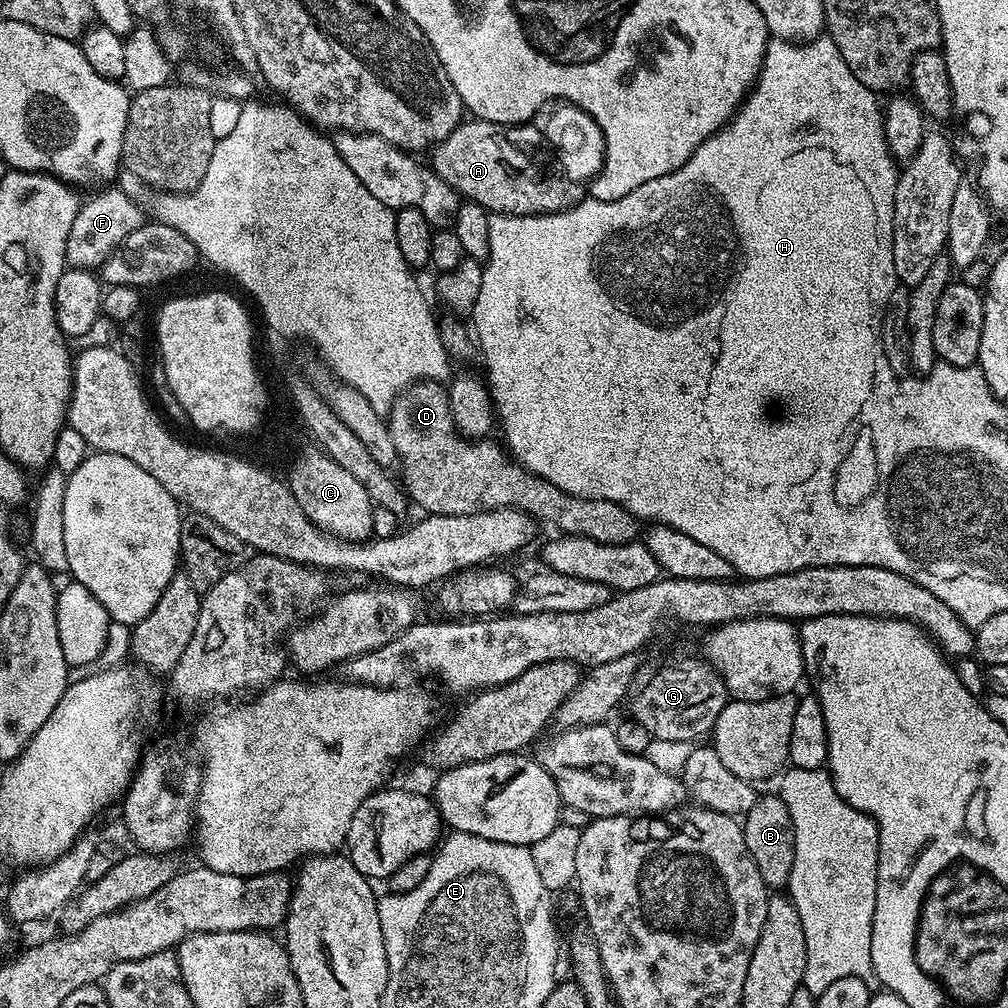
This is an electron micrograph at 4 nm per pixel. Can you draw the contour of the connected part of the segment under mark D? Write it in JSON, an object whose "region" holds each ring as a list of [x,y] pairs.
{"region":[[[422,380],[405,388],[404,391],[396,395],[395,402],[392,403],[392,407],[388,409],[386,413],[386,423],[388,426],[388,436],[394,440],[394,450],[398,452],[398,472],[401,472],[401,474],[404,475],[404,480],[402,479],[402,487],[407,493],[409,501],[411,501],[415,507],[417,504],[418,507],[425,508],[423,510],[425,513],[434,515],[472,515],[475,512],[494,511],[496,508],[517,508],[535,518],[537,521],[540,521],[542,524],[544,522],[549,524],[552,528],[557,528],[557,530],[560,531],[557,533],[563,534],[564,536],[585,536],[599,544],[631,544],[641,535],[641,521],[633,516],[632,513],[627,512],[618,502],[610,502],[609,500],[587,500],[581,496],[565,496],[564,492],[555,488],[550,481],[541,480],[540,477],[529,472],[523,464],[513,459],[513,457],[509,455],[501,445],[500,449],[498,445],[491,444],[491,439],[476,438],[471,440],[457,432],[456,423],[454,422],[452,411],[450,410],[448,393],[443,383],[435,380]]]}

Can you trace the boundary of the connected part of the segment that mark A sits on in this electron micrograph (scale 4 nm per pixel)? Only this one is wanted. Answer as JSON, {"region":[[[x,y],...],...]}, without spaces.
{"region":[[[465,119],[443,142],[431,149],[430,167],[438,174],[438,178],[442,178],[442,182],[459,192],[465,201],[480,204],[488,213],[498,216],[541,216],[565,212],[585,199],[585,185],[558,170],[557,161],[551,155],[532,157],[526,149],[511,144],[500,132],[503,132],[501,125],[491,124],[488,120]]]}

